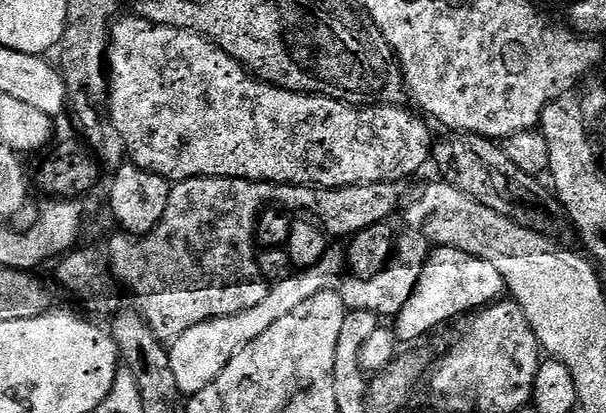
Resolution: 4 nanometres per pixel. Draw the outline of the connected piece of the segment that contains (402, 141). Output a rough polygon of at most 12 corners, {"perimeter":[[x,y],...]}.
{"perimeter":[[111,26],[110,110],[169,182],[404,183],[423,116]]}

